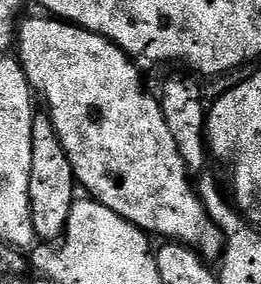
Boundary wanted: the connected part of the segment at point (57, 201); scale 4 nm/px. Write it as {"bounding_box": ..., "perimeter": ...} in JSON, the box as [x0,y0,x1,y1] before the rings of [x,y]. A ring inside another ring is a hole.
{"bounding_box":[29,113,76,242],"perimeter":[[[37,113],[33,120],[32,166],[29,178],[29,202],[35,237],[42,242],[59,241],[65,234],[68,216],[76,201],[76,179],[71,162],[56,136],[50,117]]]}

